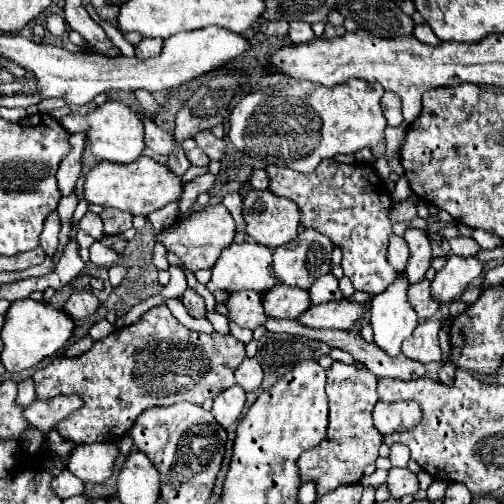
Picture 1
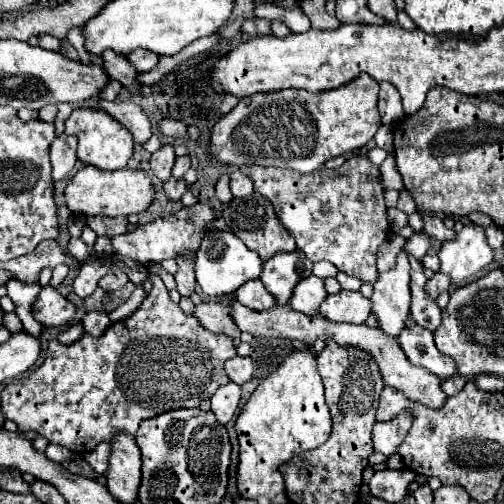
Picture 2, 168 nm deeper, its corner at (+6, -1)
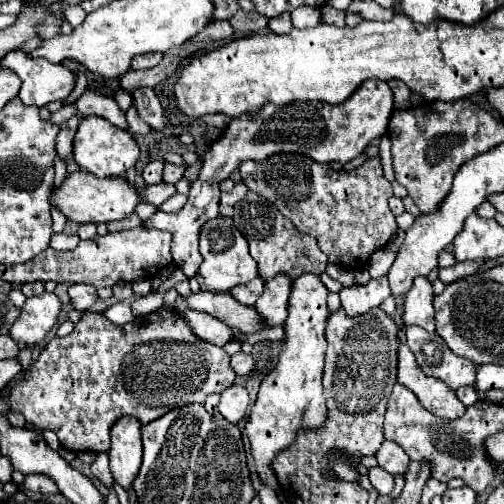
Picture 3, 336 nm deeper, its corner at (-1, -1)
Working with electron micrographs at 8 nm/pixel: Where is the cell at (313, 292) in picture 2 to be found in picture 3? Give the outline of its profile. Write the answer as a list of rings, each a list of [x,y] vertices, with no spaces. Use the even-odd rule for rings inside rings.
[[[303,275],[293,281],[291,285],[291,297],[289,297],[289,317],[283,325],[285,329],[285,341],[279,353],[277,367],[267,373],[267,377],[261,381],[257,401],[249,413],[249,419],[245,423],[245,431],[251,441],[251,453],[259,471],[259,477],[269,487],[277,489],[277,477],[271,471],[271,461],[275,459],[275,453],[279,449],[289,447],[299,427],[317,429],[327,419],[327,407],[321,387],[321,375],[323,375],[323,361],[325,361],[325,323],[329,317],[327,309],[327,287],[321,283],[317,275]]]

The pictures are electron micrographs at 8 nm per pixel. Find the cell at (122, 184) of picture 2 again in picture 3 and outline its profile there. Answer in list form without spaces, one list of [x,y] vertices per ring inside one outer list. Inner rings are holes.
[[[85,171],[71,173],[61,183],[61,187],[53,189],[51,193],[51,205],[57,207],[67,219],[75,223],[109,223],[115,219],[123,219],[135,211],[135,205],[139,201],[141,201],[141,195],[123,177],[99,179]]]

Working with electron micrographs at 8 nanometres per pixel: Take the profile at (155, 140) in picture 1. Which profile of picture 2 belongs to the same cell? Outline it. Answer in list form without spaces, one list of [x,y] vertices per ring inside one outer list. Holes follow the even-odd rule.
[[[100,101],[98,107],[110,113],[122,125],[126,125],[126,129],[134,135],[134,141],[138,145],[144,145],[152,137],[152,125],[150,125],[148,115],[142,111],[142,107],[134,105],[132,101],[122,101],[122,103]]]

